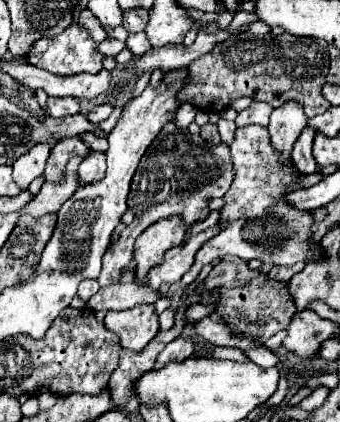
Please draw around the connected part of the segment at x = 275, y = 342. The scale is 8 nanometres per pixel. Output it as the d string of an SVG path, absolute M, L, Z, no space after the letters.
M282 330L279 331L278 333L276 333L274 336L272 336L271 338L269 338L266 342L265 342L265 346L273 351L275 354L277 354L277 356L283 356L284 358L286 358L287 354L285 355L281 355L281 353L277 353L277 352L281 352L282 350L282 345L281 343L283 342L283 339L286 337L286 330Z

